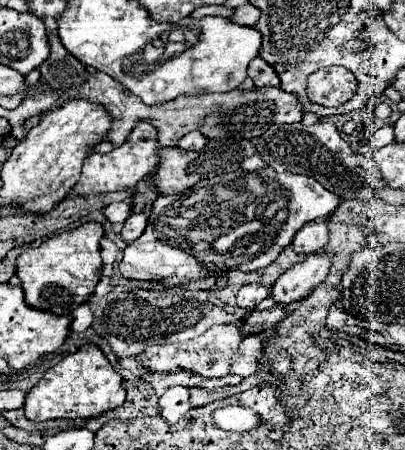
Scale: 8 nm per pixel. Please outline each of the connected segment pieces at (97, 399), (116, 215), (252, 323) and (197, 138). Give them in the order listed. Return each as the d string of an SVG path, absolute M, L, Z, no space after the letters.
M86 344L78 352L64 356L56 366L52 366L44 378L26 394L24 412L28 420L44 422L56 418L94 418L108 410L124 404L126 390L120 374L114 372L100 348Z
M112 202L110 206L106 206L104 210L104 216L108 218L108 222L112 224L122 224L126 220L126 216L130 214L130 204L126 202Z
M274 306L270 310L252 310L242 324L242 336L250 336L250 334L260 334L266 332L270 328L274 328L280 320L286 318L286 310L282 306Z
M190 132L188 136L184 136L184 138L180 138L180 142L178 142L178 148L182 148L182 150L194 150L194 152L198 152L198 150L202 150L204 146L206 146L206 138L204 136L200 136L200 132Z

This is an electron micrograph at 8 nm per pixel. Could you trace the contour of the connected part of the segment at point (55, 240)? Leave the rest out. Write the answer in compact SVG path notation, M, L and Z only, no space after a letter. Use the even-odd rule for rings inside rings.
M86 222L70 232L48 238L38 248L28 248L16 260L16 276L24 290L24 300L30 308L50 312L56 316L72 314L82 302L86 302L102 278L100 238L104 230L96 222Z

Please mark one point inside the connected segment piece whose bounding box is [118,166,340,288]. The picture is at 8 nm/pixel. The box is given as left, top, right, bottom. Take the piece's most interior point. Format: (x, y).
(239, 221)

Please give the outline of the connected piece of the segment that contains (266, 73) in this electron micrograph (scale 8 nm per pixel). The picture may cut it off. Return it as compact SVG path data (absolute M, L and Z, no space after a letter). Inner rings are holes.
M254 58L248 66L248 76L254 80L254 84L258 88L262 86L280 86L280 78L276 76L276 72L272 72L272 66L264 64L264 60Z

